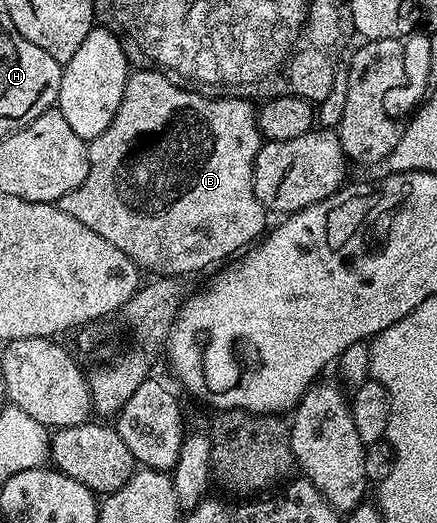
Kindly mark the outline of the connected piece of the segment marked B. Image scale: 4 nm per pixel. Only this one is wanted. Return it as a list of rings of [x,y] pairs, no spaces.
[[[130,71],[127,86],[123,90],[123,102],[119,102],[119,110],[115,114],[115,118],[111,118],[111,126],[107,126],[107,130],[103,130],[103,134],[99,134],[99,138],[88,141],[89,169],[87,178],[78,188],[63,194],[59,207],[67,214],[71,214],[71,218],[83,222],[83,226],[95,230],[95,234],[107,238],[107,242],[111,242],[111,246],[119,246],[119,250],[123,250],[123,254],[127,254],[127,258],[131,258],[137,263],[138,268],[146,273],[153,272],[149,274],[189,278],[192,272],[201,272],[204,268],[209,268],[212,264],[227,259],[228,256],[236,257],[242,250],[248,249],[266,231],[267,210],[253,193],[253,163],[263,143],[262,134],[257,127],[258,109],[254,105],[249,105],[245,100],[232,100],[229,97],[232,95],[229,94],[223,94],[227,96],[200,96],[199,93],[188,92],[187,89],[180,88],[180,86],[185,87],[174,82],[170,77],[164,76],[162,72]]]

